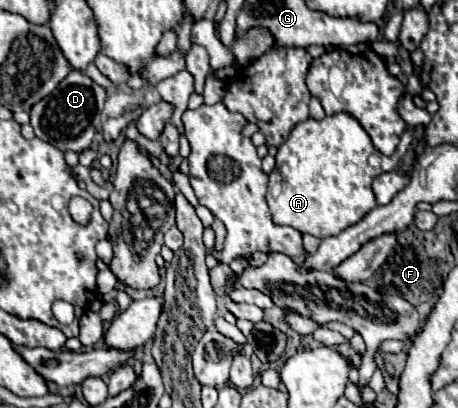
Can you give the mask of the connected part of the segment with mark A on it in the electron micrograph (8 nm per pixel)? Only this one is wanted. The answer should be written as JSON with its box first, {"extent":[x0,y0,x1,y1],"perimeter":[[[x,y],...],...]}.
{"extent":[266,113,413,239],"perimeter":[[[346,113],[330,115],[322,121],[306,119],[298,123],[290,139],[278,147],[276,169],[270,173],[266,201],[272,221],[320,239],[338,235],[376,207],[372,193],[374,177],[396,169],[412,140],[413,129],[408,125],[394,155],[388,157],[374,149],[362,125]]]}

